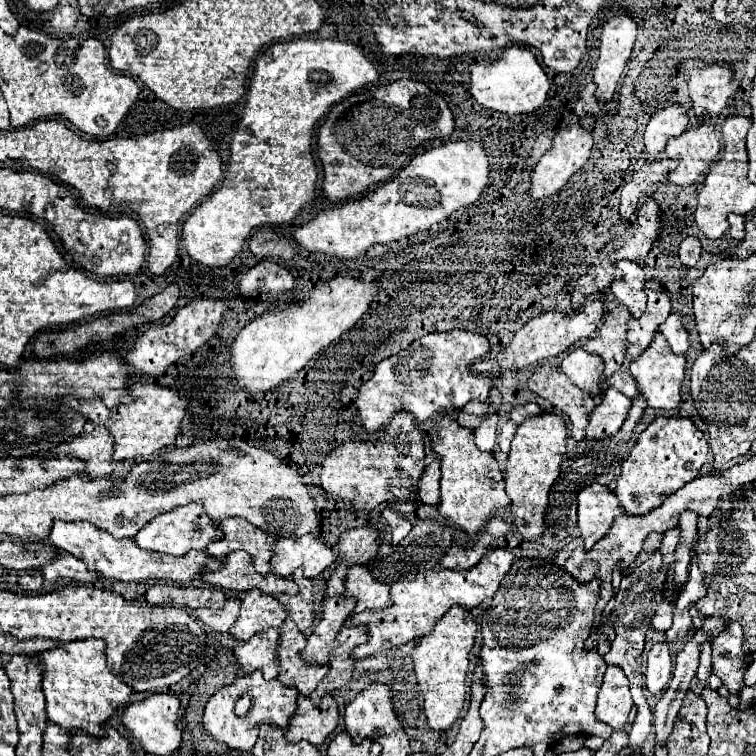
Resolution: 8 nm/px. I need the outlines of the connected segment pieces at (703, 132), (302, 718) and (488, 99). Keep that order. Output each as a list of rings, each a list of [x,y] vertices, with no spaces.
[[[708,117],[704,123],[686,130],[681,136],[670,138],[665,152],[668,158],[679,161],[677,168],[669,174],[669,180],[677,186],[691,186],[719,158],[720,142],[714,124]]]
[[[307,696],[297,698],[297,710],[285,730],[287,742],[307,740],[313,746],[321,746],[337,728],[339,714],[337,704],[331,696],[321,698],[315,706]]]
[[[511,46],[493,58],[481,60],[471,70],[471,94],[473,98],[491,110],[505,114],[533,112],[543,106],[549,92],[549,78],[545,76],[541,64],[531,50],[521,46]]]

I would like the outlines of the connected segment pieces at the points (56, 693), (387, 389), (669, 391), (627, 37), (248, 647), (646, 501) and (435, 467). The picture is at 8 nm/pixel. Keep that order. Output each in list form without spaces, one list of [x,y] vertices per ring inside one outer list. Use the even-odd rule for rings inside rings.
[[[99,638],[73,640],[57,644],[51,650],[33,656],[45,664],[45,698],[47,718],[65,730],[81,730],[93,736],[105,736],[101,724],[129,700],[133,692],[125,682],[117,680],[105,664],[105,642]]]
[[[471,330],[429,332],[413,340],[405,350],[381,360],[373,376],[361,384],[355,406],[363,428],[375,434],[391,422],[397,412],[411,414],[417,422],[427,422],[439,412],[459,410],[471,400],[485,402],[491,390],[491,376],[481,376],[481,358],[493,356],[489,340]]]
[[[659,332],[653,336],[649,348],[637,360],[631,362],[631,376],[637,382],[639,394],[647,400],[647,406],[651,408],[663,408],[663,410],[677,408],[681,400],[683,374],[685,374],[685,356],[673,354],[669,342]]]
[[[629,16],[611,18],[603,26],[599,60],[595,66],[595,84],[597,84],[595,98],[597,100],[609,102],[613,98],[623,66],[631,56],[635,38],[637,38],[637,24]]]
[[[271,628],[267,632],[257,632],[249,642],[237,646],[233,656],[239,666],[239,676],[247,676],[255,670],[261,670],[267,680],[277,676],[277,630]]]
[[[655,418],[639,436],[629,458],[621,466],[615,496],[627,514],[645,514],[659,506],[669,494],[699,476],[707,460],[709,444],[689,418]]]
[[[435,458],[423,472],[421,476],[421,484],[419,484],[419,498],[425,504],[439,504],[441,500],[441,490],[439,490],[439,482],[441,482],[441,464],[439,458]]]

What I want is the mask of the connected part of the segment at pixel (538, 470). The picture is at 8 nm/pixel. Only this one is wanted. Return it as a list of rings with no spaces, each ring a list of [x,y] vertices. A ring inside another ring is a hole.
[[[547,412],[525,418],[525,422],[515,432],[503,482],[505,482],[507,496],[511,498],[511,512],[513,512],[517,532],[521,534],[523,540],[537,540],[547,530],[545,512],[549,502],[549,490],[559,476],[561,460],[565,454],[565,442],[567,442],[565,422],[559,416],[547,414]]]

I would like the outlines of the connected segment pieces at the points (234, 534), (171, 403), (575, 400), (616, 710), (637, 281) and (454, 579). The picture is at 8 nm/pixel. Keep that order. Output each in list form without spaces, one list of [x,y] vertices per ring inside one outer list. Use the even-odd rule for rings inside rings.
[[[225,518],[219,522],[219,530],[223,534],[221,540],[211,542],[205,552],[209,556],[225,558],[235,550],[245,550],[253,558],[253,566],[259,574],[270,572],[271,550],[275,546],[275,536],[263,532],[261,528],[253,528],[247,520],[241,518]]]
[[[139,384],[133,388],[133,402],[119,404],[115,408],[105,408],[101,400],[81,402],[81,414],[91,420],[95,426],[105,426],[115,438],[113,460],[135,460],[149,456],[175,440],[179,434],[179,424],[185,418],[187,402],[175,390],[163,388],[159,384]],[[91,404],[91,406],[89,406]]]
[[[541,366],[529,378],[529,390],[547,400],[559,412],[567,414],[571,420],[570,436],[577,442],[586,438],[589,414],[595,408],[593,398],[573,386],[567,376],[553,366]]]
[[[609,666],[599,690],[595,716],[609,724],[613,730],[621,730],[627,724],[627,714],[633,708],[627,676],[619,666]]]
[[[619,260],[615,266],[623,274],[623,278],[617,284],[611,284],[611,292],[623,306],[629,308],[633,318],[639,318],[647,304],[647,296],[643,290],[645,286],[643,268],[631,260]]]
[[[495,548],[495,550],[487,552],[481,558],[481,562],[469,570],[427,570],[427,572],[419,572],[415,580],[393,582],[393,586],[391,586],[393,604],[389,608],[382,611],[366,610],[360,613],[363,622],[359,621],[359,625],[367,628],[369,640],[363,646],[357,646],[351,652],[351,658],[353,660],[367,658],[375,652],[407,644],[409,640],[413,640],[417,636],[419,638],[427,636],[433,630],[433,624],[437,622],[437,618],[447,614],[453,606],[473,610],[485,598],[491,598],[497,592],[503,576],[509,572],[511,564],[513,564],[513,556],[503,548]]]

